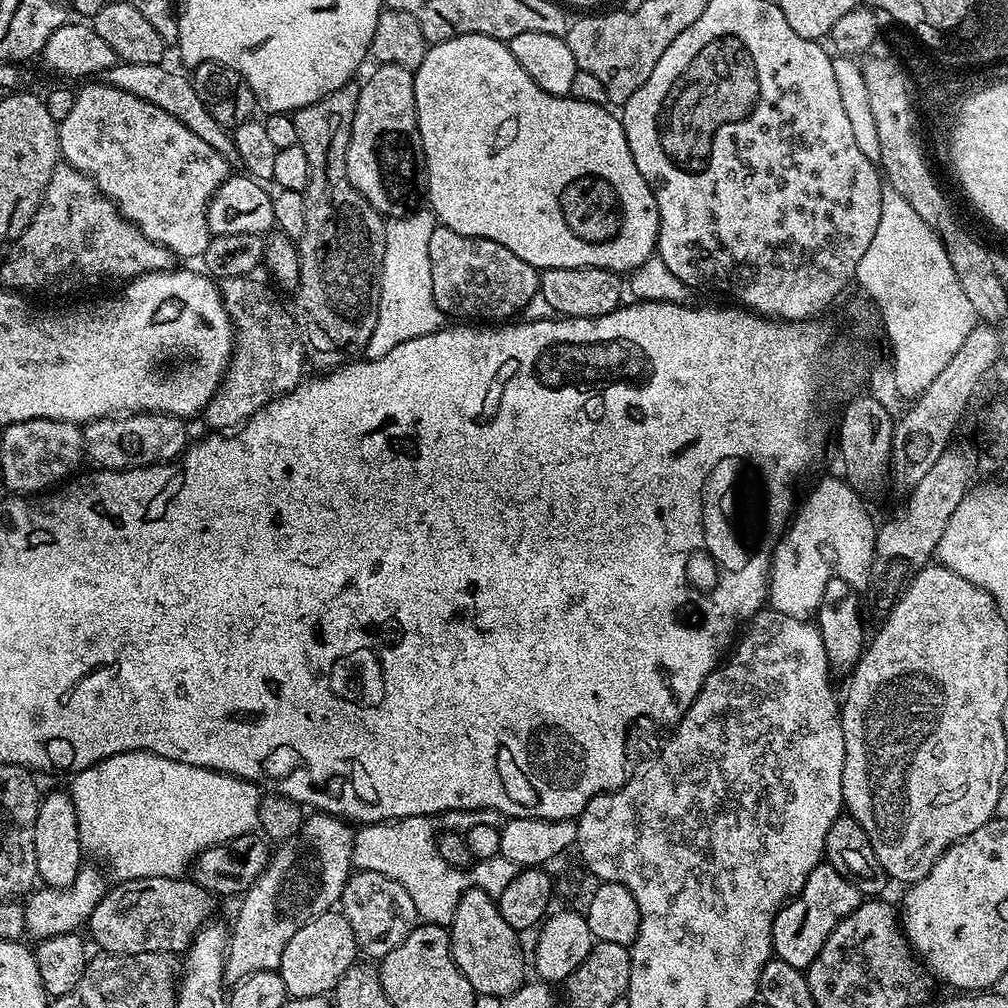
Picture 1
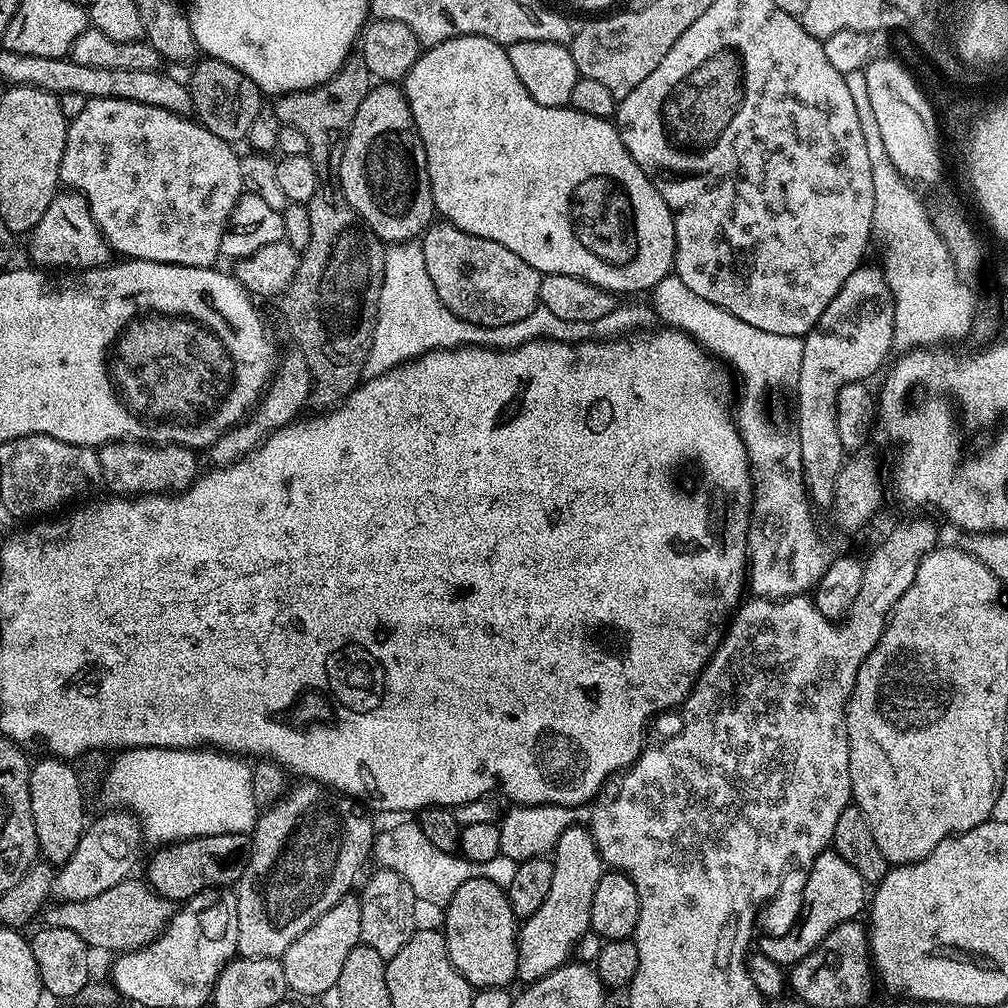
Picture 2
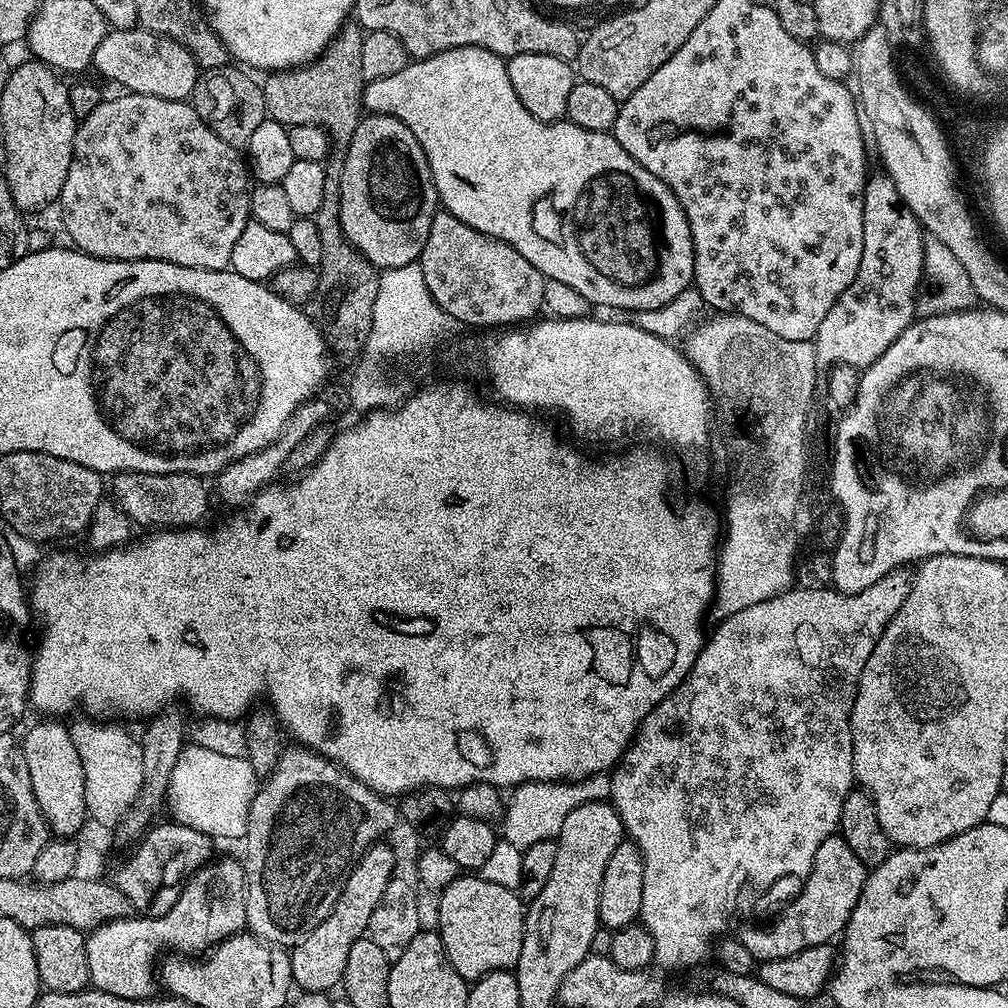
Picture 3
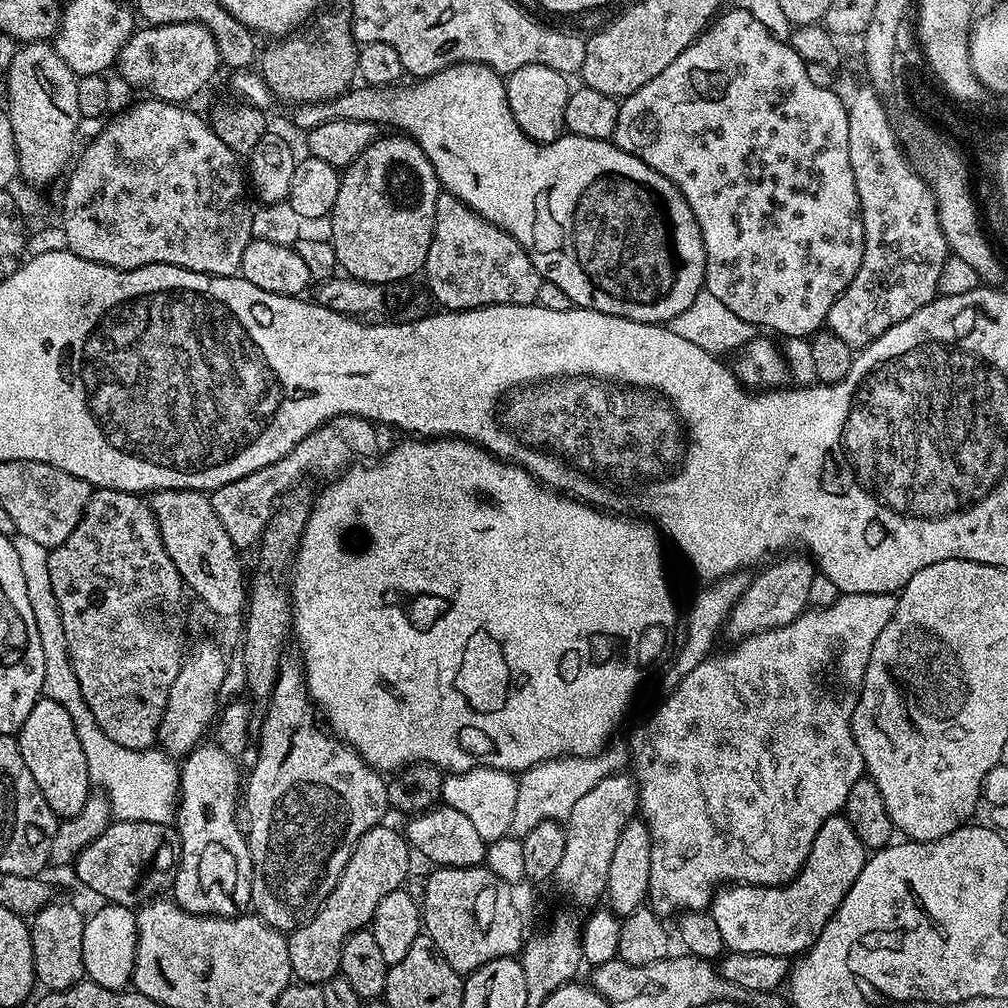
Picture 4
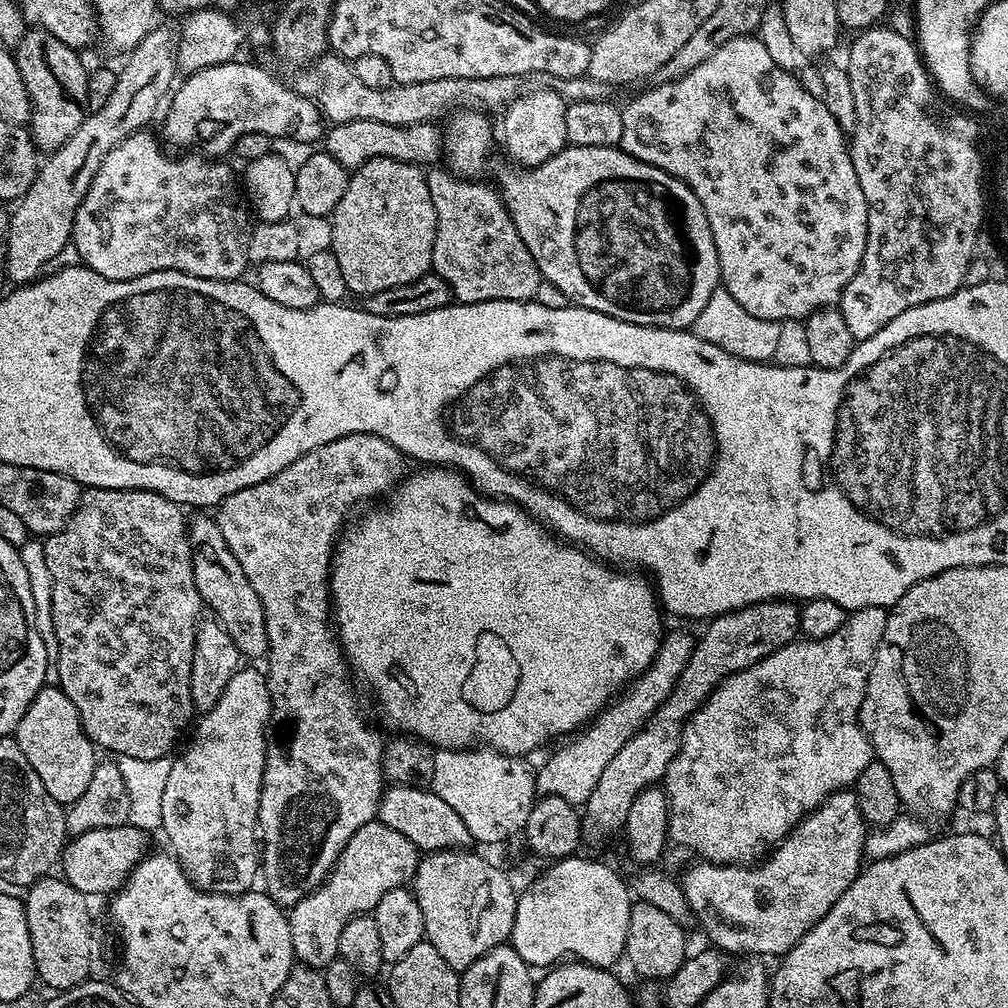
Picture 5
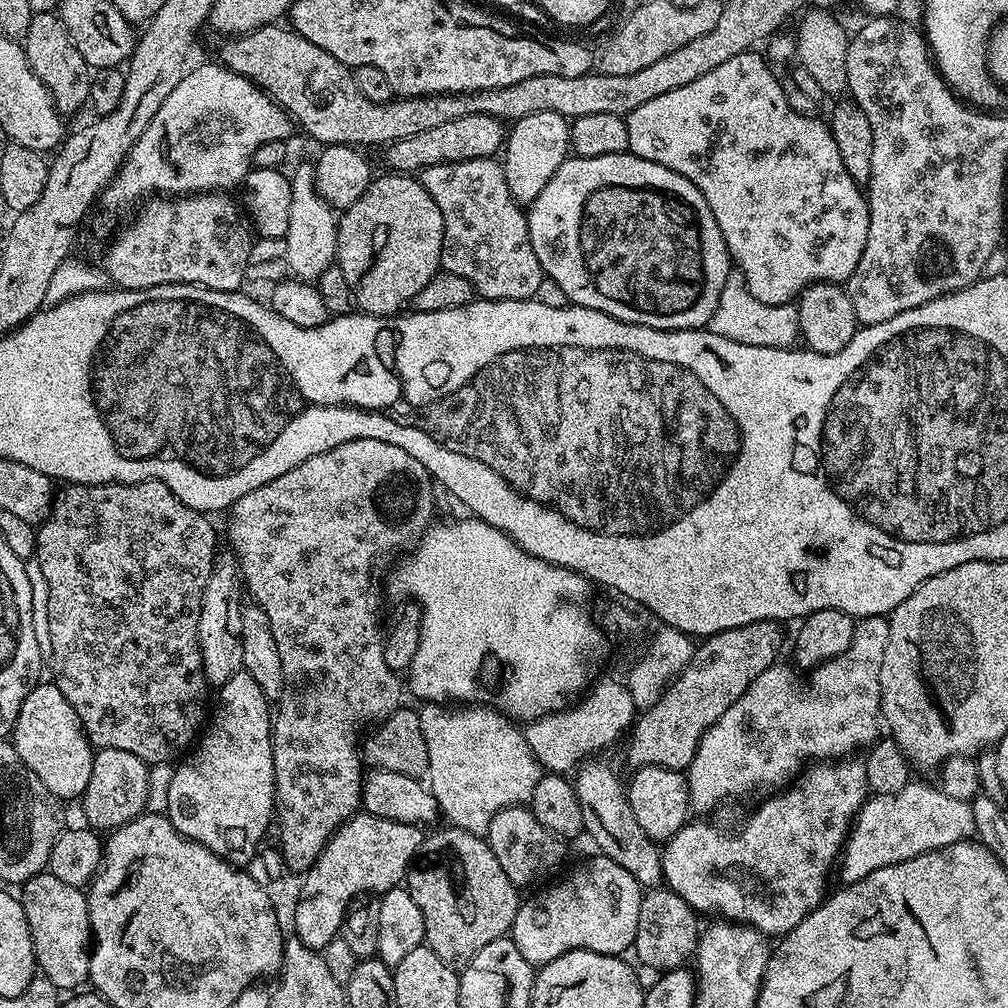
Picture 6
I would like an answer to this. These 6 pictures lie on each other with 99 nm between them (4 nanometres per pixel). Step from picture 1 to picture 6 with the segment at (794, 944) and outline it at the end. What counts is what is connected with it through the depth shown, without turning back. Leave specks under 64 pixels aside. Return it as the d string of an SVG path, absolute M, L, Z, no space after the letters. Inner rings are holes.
M854 759L816 762L805 767L787 790L762 801L749 814L740 832L733 836L704 820L693 819L681 826L678 834L666 841L660 853L667 889L680 895L697 914L713 912L713 917L746 924L769 938L786 936L798 922L802 922L802 918L824 903L829 891L828 871L831 868L833 871L844 841L850 835L852 822L870 795L863 759Z

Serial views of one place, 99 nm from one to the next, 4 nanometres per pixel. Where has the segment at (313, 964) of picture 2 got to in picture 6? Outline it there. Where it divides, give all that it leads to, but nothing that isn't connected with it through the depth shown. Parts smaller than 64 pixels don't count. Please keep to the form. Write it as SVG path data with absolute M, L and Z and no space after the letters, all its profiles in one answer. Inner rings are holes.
M365 811L351 816L332 834L322 854L303 873L300 901L294 914L295 939L317 950L337 939L353 900L365 894L388 892L407 877L425 835L425 829L418 824L394 822Z

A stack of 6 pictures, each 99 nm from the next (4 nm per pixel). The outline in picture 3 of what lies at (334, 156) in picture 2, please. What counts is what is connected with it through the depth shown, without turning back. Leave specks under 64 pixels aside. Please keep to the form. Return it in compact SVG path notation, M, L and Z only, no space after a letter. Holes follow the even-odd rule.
M346 22L324 52L310 64L272 70L262 80L264 110L271 119L293 128L318 126L326 130L331 143L347 149L362 119L365 79L362 74L362 42L366 32L355 22ZM325 198L315 214L318 233L322 238L322 258L318 267L316 293L306 311L320 327L324 343L340 356L359 357L372 332L374 298L378 298L380 272L351 244L340 225L340 201Z

